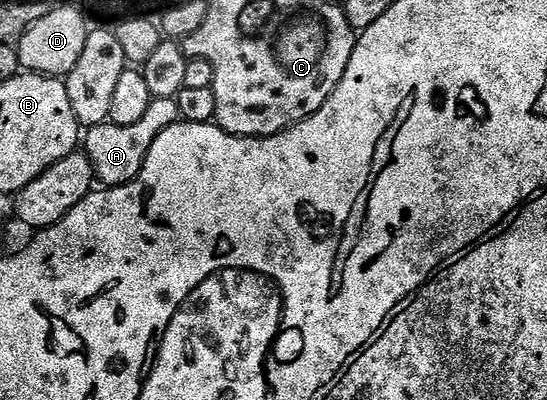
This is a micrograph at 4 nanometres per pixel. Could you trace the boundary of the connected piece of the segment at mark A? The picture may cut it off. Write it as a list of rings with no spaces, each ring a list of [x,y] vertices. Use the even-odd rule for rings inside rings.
[[[153,98],[150,108],[142,115],[142,120],[135,124],[119,126],[107,121],[97,126],[87,127],[82,138],[82,152],[90,160],[96,173],[96,182],[101,187],[121,186],[138,176],[142,172],[142,164],[146,160],[146,152],[150,152],[150,144],[166,132],[176,122],[181,121],[178,104],[175,98]]]

